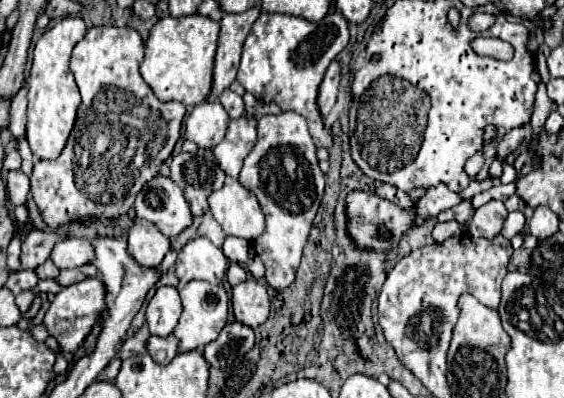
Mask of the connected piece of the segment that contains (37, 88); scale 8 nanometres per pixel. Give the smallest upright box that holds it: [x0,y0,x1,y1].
[26,16,86,160]

